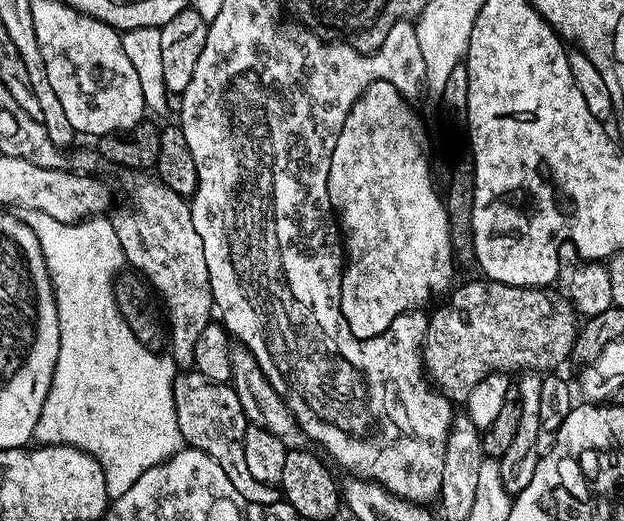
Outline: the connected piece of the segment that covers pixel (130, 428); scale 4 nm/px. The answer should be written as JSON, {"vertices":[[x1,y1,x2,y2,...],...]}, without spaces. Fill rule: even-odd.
{"vertices":[[38,209,25,210,22,218,42,245,42,257,56,298,60,330,58,361,38,417,35,442,50,447,77,447,79,451,93,455,98,465,102,465,109,496,121,495,142,477,142,473,157,467,185,446,172,400,169,360,165,356,164,360,159,350,138,341,118,309,116,280,125,270,126,260,111,218,91,217,83,222,63,223]]}

